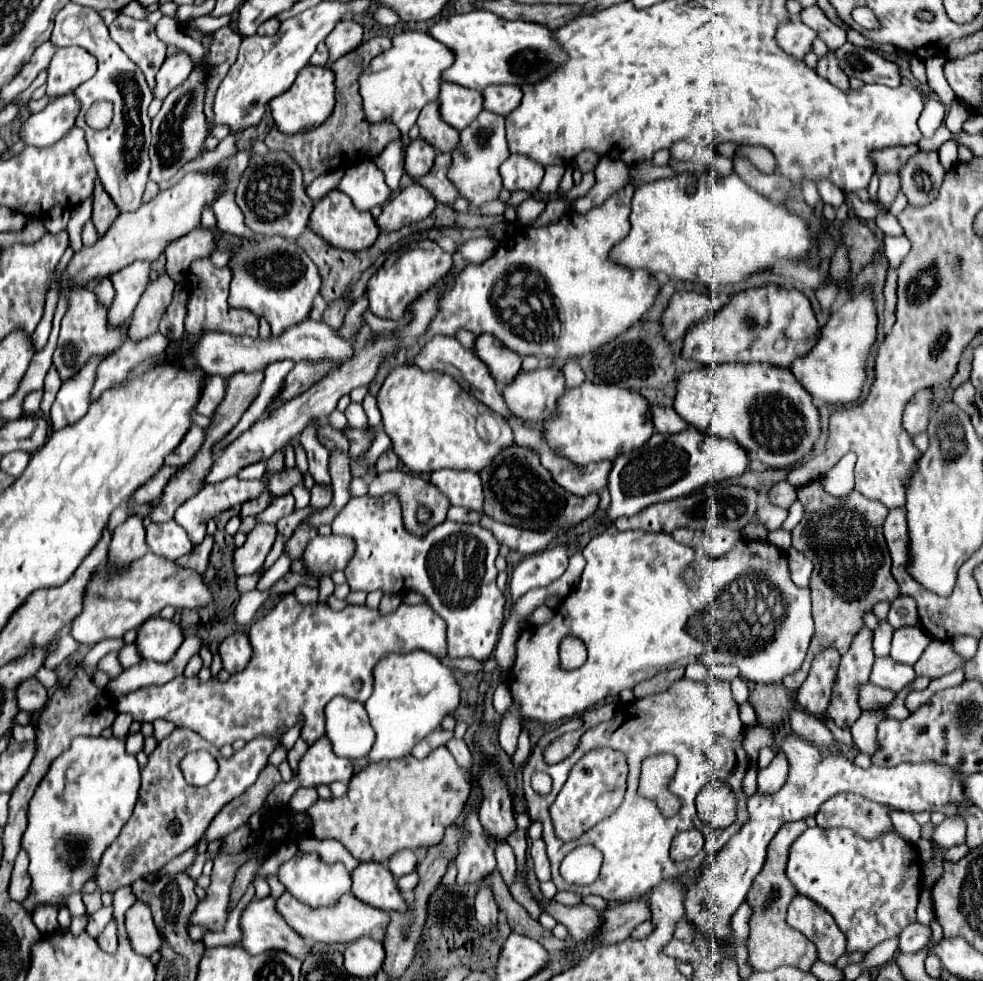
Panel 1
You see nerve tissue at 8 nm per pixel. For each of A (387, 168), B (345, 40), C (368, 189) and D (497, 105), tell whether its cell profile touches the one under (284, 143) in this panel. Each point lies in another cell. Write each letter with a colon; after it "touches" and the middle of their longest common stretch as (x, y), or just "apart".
A: touches (386, 148)
B: touches (347, 51)
C: touches (359, 163)
D: apart

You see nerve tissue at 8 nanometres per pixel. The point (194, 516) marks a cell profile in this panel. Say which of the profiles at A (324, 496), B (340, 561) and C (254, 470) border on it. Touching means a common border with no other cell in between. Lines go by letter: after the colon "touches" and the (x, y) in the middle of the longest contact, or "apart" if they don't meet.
A: apart
B: apart
C: touches (249, 479)

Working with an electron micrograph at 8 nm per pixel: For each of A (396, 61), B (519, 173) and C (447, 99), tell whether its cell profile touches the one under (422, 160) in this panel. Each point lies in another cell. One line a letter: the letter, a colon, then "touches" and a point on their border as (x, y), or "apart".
A: touches (406, 148)
B: apart
C: apart

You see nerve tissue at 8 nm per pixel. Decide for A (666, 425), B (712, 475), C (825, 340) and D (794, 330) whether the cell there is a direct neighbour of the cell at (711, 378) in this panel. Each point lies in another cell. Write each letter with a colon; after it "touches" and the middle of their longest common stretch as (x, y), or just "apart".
A: touches (680, 416)
B: touches (723, 438)
C: touches (799, 383)
D: touches (747, 363)

